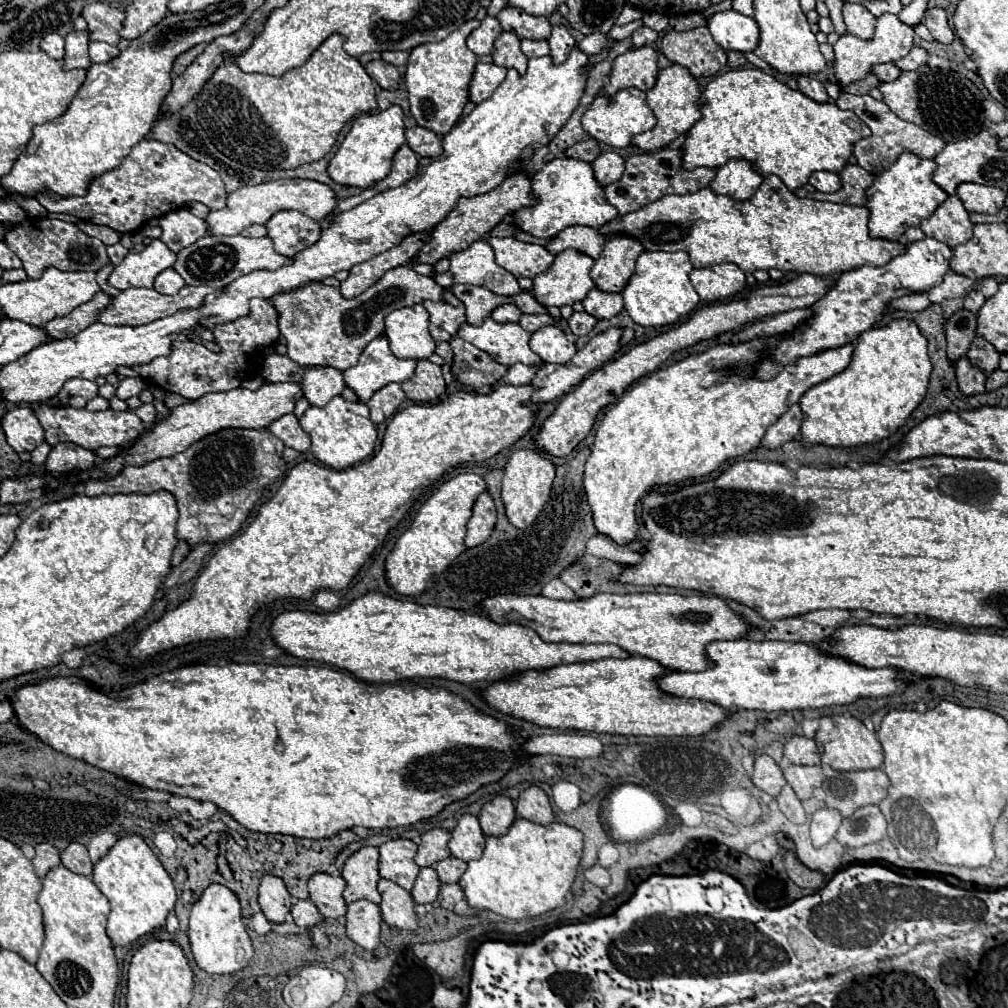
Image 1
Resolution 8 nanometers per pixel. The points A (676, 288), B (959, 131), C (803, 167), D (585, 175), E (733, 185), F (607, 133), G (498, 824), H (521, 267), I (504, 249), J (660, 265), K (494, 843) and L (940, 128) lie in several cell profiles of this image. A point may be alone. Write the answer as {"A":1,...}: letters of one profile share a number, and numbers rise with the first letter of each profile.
{"A":1,"B":2,"C":3,"D":4,"E":5,"F":6,"G":7,"H":8,"I":8,"J":1,"K":9,"L":2}

